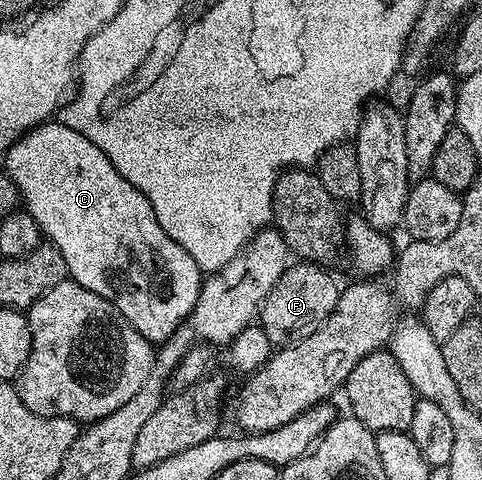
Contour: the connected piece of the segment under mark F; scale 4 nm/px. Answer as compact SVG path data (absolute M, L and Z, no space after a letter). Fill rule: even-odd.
M297 260L289 267L289 271L281 277L279 284L271 288L267 300L261 305L259 325L267 332L267 340L275 348L291 346L293 343L311 336L331 316L337 303L339 285L328 274L324 265L316 262Z

